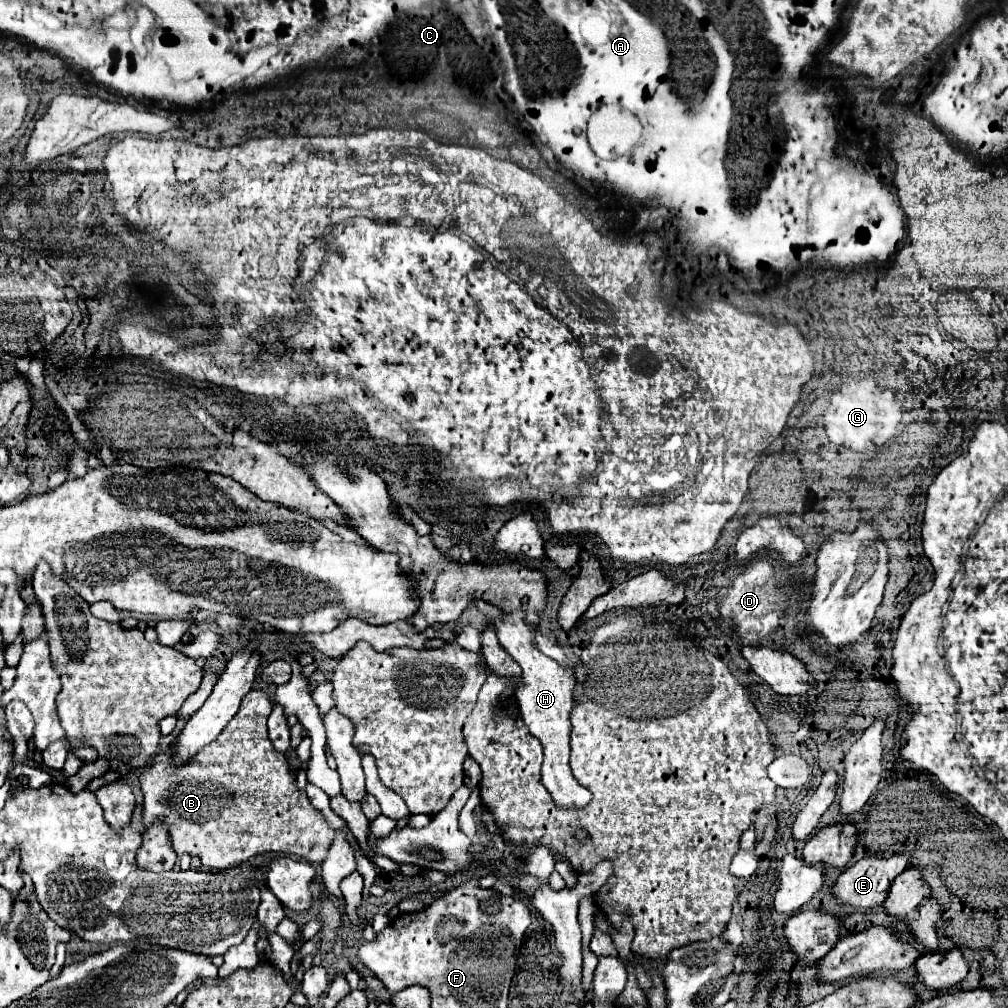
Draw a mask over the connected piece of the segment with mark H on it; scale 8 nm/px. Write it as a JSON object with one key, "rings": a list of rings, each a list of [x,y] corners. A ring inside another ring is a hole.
{"rings":[[[521,610],[501,614],[499,618],[493,618],[493,626],[497,630],[497,638],[501,646],[513,656],[513,660],[523,668],[523,684],[517,688],[515,698],[523,716],[523,722],[527,724],[529,732],[541,742],[545,762],[543,762],[543,786],[551,792],[555,798],[555,804],[561,808],[571,806],[585,806],[591,802],[591,792],[587,792],[571,774],[569,768],[569,734],[571,734],[571,722],[569,714],[573,710],[573,688],[575,678],[573,672],[559,664],[557,660],[551,660],[535,646],[535,636],[531,626],[525,622],[525,614]]]}

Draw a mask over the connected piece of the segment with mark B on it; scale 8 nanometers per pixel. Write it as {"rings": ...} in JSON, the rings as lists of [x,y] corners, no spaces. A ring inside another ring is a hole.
{"rings":[[[251,690],[243,696],[239,712],[227,728],[207,744],[187,766],[171,766],[171,746],[161,750],[149,764],[147,772],[139,776],[143,792],[143,830],[149,830],[157,820],[165,822],[171,834],[171,848],[177,856],[189,854],[201,858],[209,870],[225,870],[263,854],[293,854],[301,860],[321,864],[333,844],[335,830],[327,824],[323,814],[313,808],[307,794],[297,788],[295,772],[287,754],[277,752],[267,736],[267,718],[273,710],[269,696],[261,690]]]}

